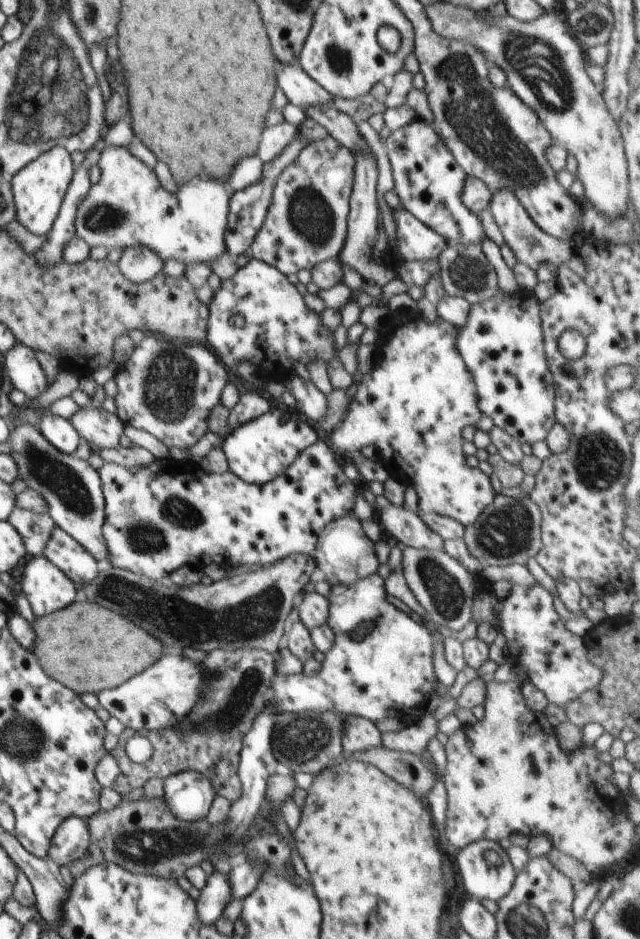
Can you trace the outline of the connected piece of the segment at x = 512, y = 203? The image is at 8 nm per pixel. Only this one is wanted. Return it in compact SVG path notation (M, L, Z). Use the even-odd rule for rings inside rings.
M500 191L492 194L488 201L487 208L492 213L496 224L502 231L505 244L508 245L515 254L518 263L527 264L532 270L537 270L542 263L550 262L554 266L560 266L573 255L572 241L560 240L548 233L545 233L526 212L522 203L510 191Z

